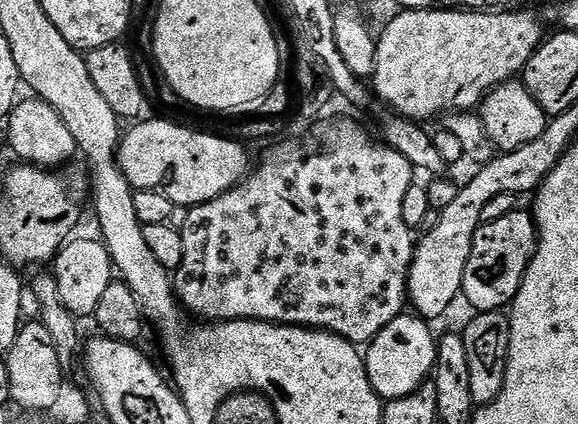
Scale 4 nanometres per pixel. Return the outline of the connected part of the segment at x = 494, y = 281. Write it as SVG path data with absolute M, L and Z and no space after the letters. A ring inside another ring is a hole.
M523 208L512 210L502 220L485 222L474 232L474 240L470 248L470 260L466 260L466 272L462 276L462 298L473 306L473 311L483 312L485 310L503 311L511 307L512 302L518 296L518 288L522 288L522 280L526 276L526 268L536 255L536 220L531 213L528 214Z

